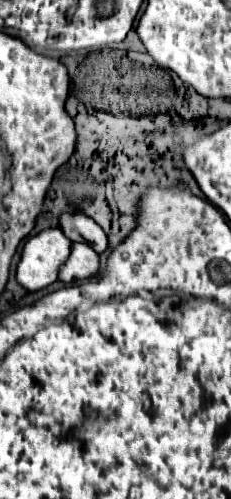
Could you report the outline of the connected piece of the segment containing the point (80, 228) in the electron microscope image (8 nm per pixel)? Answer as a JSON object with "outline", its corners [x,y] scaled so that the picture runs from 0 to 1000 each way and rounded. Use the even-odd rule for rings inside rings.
{"outline":[[[264,427],[255,431],[255,455],[307,483],[377,487],[420,507],[446,507],[463,499],[463,471],[455,463],[368,427]]]}

